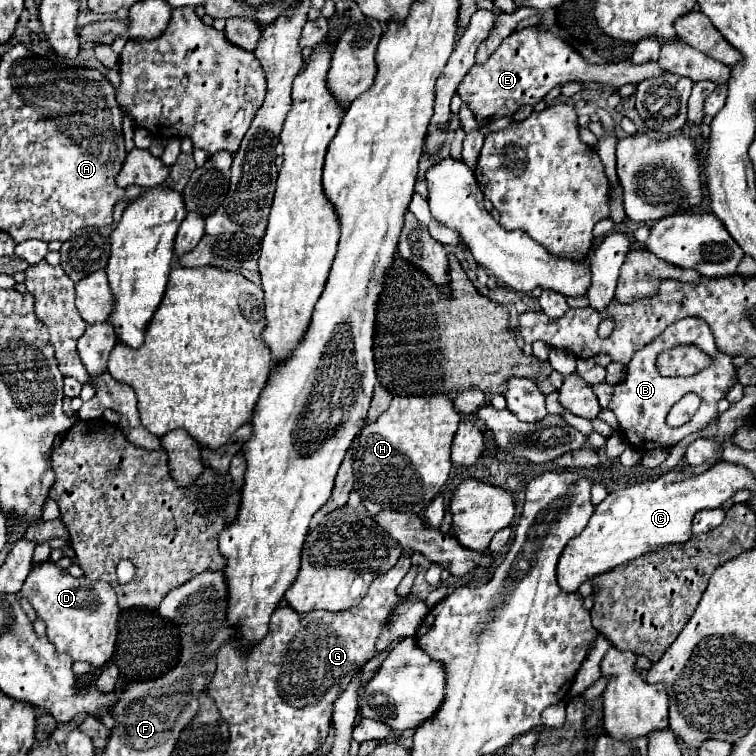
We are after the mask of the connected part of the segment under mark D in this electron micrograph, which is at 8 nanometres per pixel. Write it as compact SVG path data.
M39 562L31 566L31 572L19 592L27 598L37 612L37 618L47 626L47 638L57 648L73 658L73 662L89 662L93 668L101 668L115 650L117 640L117 596L107 582L91 582L85 576L75 578L55 562Z

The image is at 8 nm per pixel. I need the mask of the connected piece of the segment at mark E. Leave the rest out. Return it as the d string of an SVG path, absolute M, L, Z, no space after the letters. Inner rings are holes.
M527 26L507 36L485 64L475 64L461 80L457 92L461 94L463 102L469 104L475 118L485 120L485 118L513 116L525 104L535 106L539 100L545 98L545 94L551 88L563 86L565 82L571 80L607 82L613 84L615 88L621 88L623 84L639 84L641 80L659 74L663 74L663 70L655 62L647 62L639 66L631 62L589 64L579 56L579 52L573 46L569 46L561 38L553 36L547 30L541 30L541 26Z

